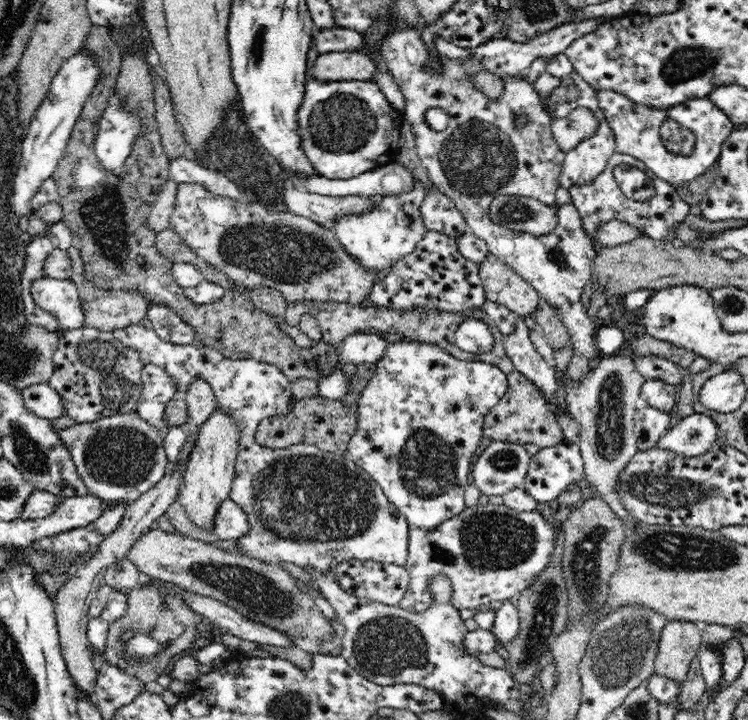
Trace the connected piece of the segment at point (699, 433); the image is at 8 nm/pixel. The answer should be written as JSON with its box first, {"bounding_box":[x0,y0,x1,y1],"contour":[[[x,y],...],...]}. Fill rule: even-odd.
{"bounding_box":[656,412,720,455],"contour":[[[695,412],[686,417],[682,417],[676,426],[671,429],[669,428],[666,434],[663,434],[657,440],[656,447],[666,447],[666,449],[672,450],[674,454],[700,455],[704,451],[711,450],[712,444],[720,438],[718,423],[713,418],[710,418],[709,415]]]}

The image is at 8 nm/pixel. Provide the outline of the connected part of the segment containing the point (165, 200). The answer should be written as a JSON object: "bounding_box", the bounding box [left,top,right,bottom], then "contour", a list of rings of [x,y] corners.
{"bounding_box":[146,179,179,234],"contour":[[[172,179],[162,184],[160,192],[156,197],[156,202],[150,206],[150,216],[148,216],[146,223],[157,234],[169,229],[171,214],[174,212],[178,185],[179,183],[174,182]]]}

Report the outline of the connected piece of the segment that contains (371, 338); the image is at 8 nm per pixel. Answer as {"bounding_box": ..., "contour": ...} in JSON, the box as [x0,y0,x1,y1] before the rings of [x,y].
{"bounding_box":[339,332,390,364],"contour":[[[373,332],[356,333],[346,337],[339,348],[340,364],[375,364],[383,356],[390,341]]]}

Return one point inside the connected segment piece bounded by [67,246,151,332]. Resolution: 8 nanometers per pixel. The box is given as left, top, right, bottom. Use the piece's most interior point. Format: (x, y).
(105, 309)

